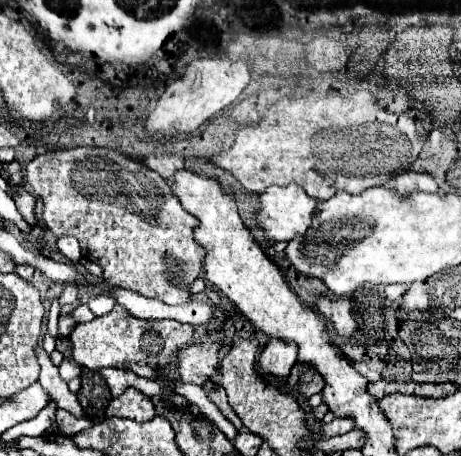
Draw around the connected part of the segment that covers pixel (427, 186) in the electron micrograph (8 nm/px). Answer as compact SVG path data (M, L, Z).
M404 172L404 174L398 174L394 180L396 180L396 192L402 198L408 198L412 192L438 192L438 186L430 174Z

